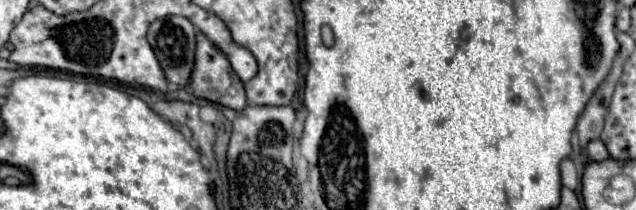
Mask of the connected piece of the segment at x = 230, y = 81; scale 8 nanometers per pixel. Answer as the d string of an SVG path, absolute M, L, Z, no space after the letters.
M202 32L196 34L196 56L194 56L194 68L192 68L188 88L196 98L204 98L208 102L214 102L232 110L244 110L246 106L244 84L240 82L240 78L236 78L228 58Z

